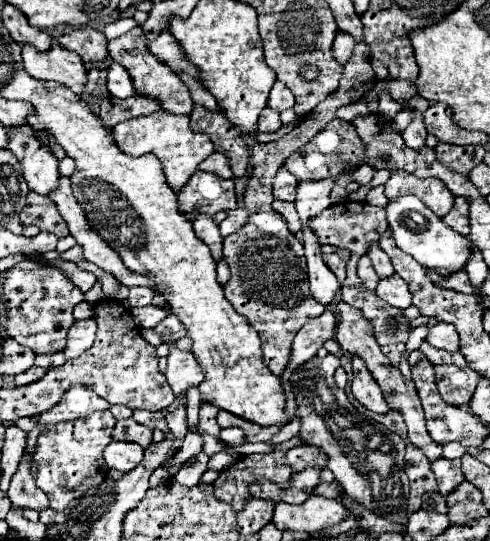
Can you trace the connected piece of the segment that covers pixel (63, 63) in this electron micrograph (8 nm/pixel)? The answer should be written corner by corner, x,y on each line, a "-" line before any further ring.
52,38
52,50
46,50
44,54
40,54
40,50
36,50
34,46
22,46
22,62
30,76
40,78
40,80
60,82
60,84
68,86
72,92
82,94
82,86
86,84
86,68
80,60
80,56
72,54
72,50
64,50
56,38

